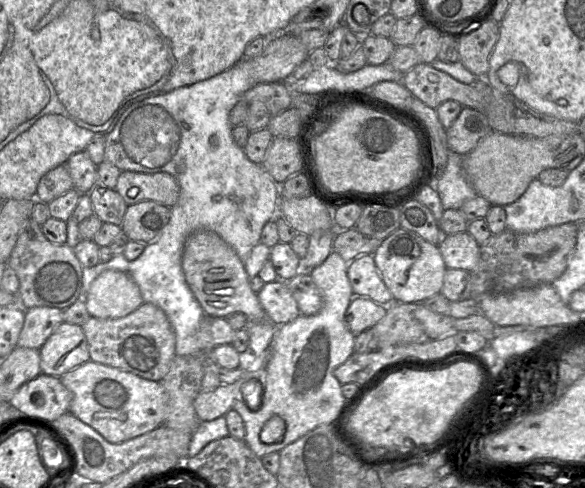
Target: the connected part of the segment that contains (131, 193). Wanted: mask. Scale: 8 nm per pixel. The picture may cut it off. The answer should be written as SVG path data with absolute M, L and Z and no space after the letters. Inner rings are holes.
M121 171L115 190L127 205L152 200L170 209L176 204L180 195L177 180L167 172L148 174Z

